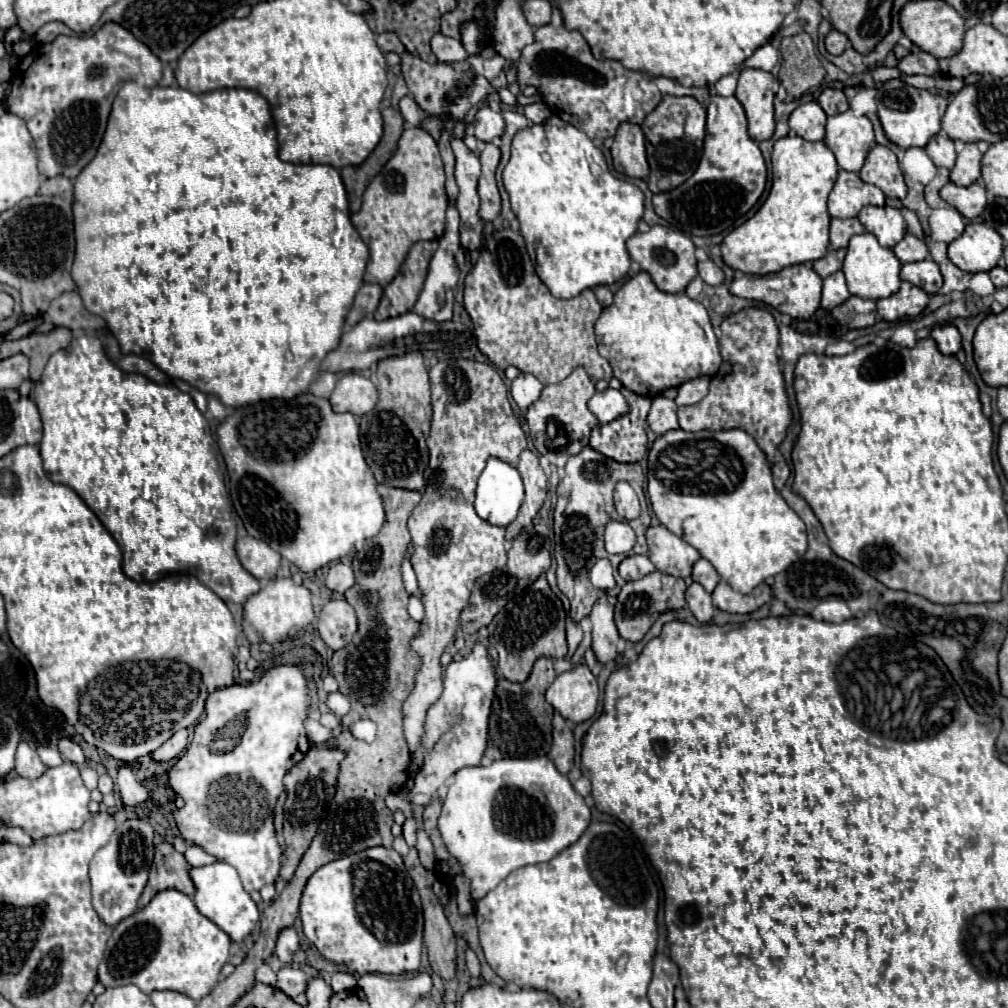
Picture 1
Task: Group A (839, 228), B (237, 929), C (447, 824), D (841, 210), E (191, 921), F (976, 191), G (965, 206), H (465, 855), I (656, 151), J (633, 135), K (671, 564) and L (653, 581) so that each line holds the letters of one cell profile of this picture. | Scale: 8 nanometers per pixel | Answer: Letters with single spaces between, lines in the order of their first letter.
A
B
C H
D
E
F G
I
J
K
L

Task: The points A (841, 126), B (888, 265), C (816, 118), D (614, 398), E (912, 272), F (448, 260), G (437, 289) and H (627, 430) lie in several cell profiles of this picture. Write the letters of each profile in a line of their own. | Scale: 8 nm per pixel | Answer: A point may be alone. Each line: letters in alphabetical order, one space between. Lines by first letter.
A
B
C
D
E
F G
H

